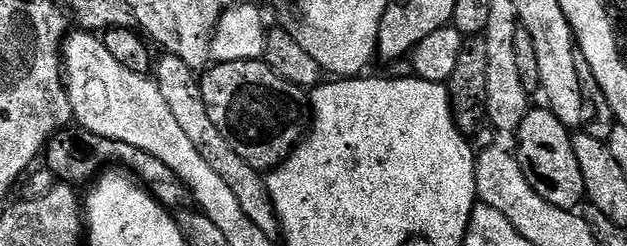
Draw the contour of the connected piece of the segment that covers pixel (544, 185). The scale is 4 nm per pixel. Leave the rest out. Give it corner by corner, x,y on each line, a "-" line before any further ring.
539,105
530,109
523,117
522,123
516,130
518,151
516,158
522,167
528,185
548,205
559,207
565,211
574,211
578,202
586,199
584,179
576,161
576,153
572,149
572,135
555,115
545,106

